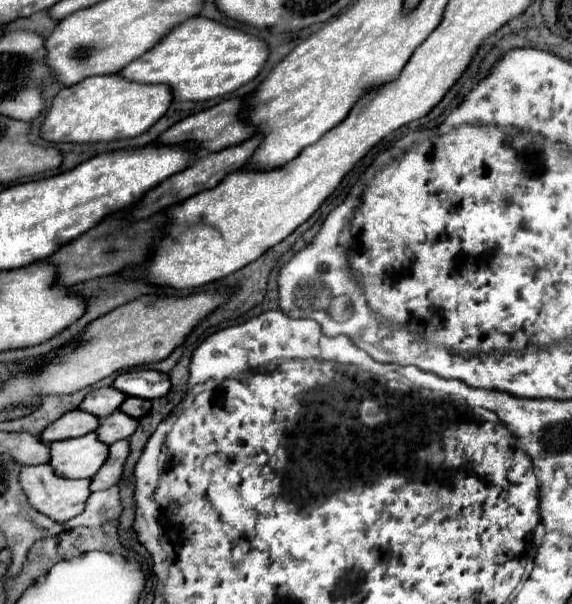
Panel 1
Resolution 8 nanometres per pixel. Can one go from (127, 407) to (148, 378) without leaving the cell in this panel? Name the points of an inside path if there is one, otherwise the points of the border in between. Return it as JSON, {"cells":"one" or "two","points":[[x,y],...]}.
{"cells":"two","points":[[127,396],[137,398],[141,397],[144,399],[153,400]]}

